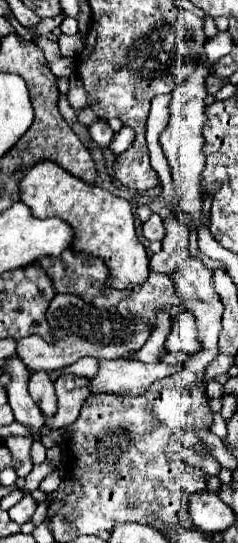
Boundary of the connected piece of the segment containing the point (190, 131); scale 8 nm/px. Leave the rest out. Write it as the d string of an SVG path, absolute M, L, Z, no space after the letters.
M201 58L201 64L197 66L197 72L193 72L193 76L189 76L189 80L183 80L175 90L173 90L173 102L171 102L171 120L167 124L167 128L163 130L159 142L161 148L167 156L167 162L171 166L173 178L175 178L175 188L177 188L177 212L185 212L191 214L193 226L195 230L201 228L203 222L203 176L201 172L205 170L205 154L203 154L203 144L205 138L201 134L201 128L205 124L205 76L207 70L203 66L205 58Z

